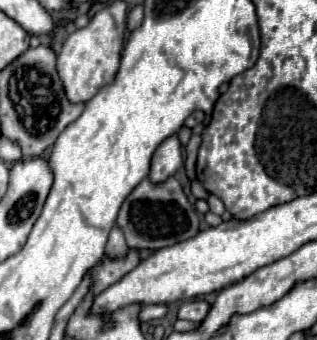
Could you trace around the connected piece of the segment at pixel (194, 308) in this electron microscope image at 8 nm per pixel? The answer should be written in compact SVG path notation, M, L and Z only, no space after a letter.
M192 300L192 302L184 302L178 310L178 318L184 318L184 320L192 320L192 322L202 322L206 318L210 310L210 304L206 300Z

